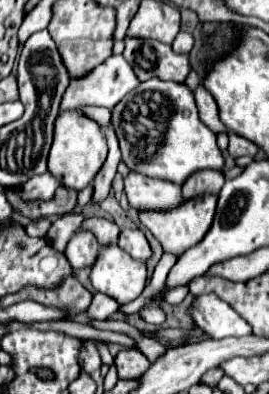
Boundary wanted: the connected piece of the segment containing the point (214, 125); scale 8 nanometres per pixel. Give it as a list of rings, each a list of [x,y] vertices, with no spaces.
[[[200,83],[194,91],[194,99],[196,99],[196,105],[198,105],[198,111],[200,111],[200,119],[214,131],[214,133],[220,133],[220,131],[226,131],[226,127],[222,125],[220,117],[218,117],[218,105],[214,101],[214,97],[206,91],[206,87]]]

